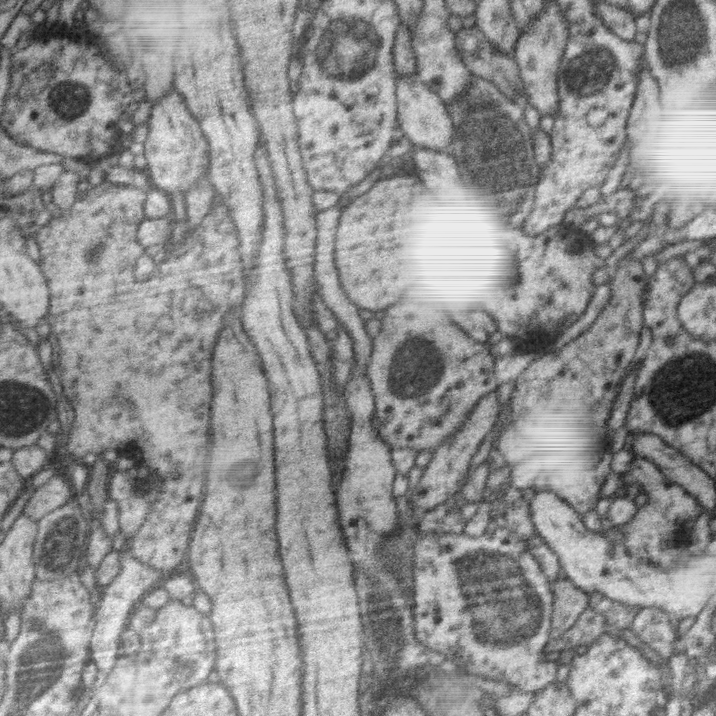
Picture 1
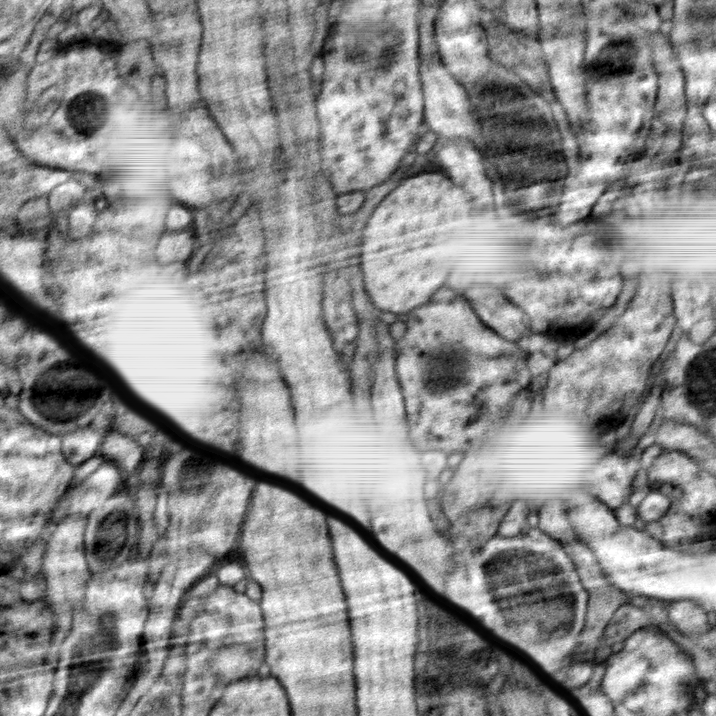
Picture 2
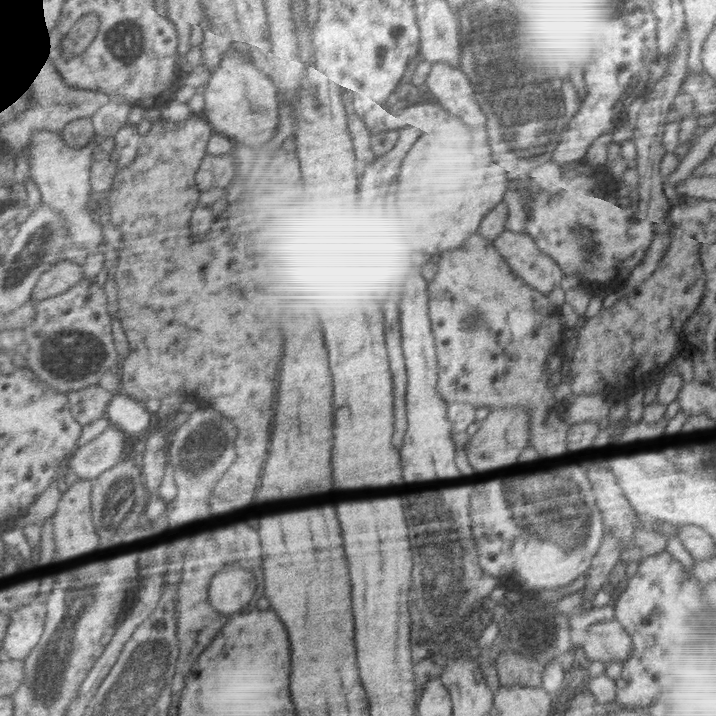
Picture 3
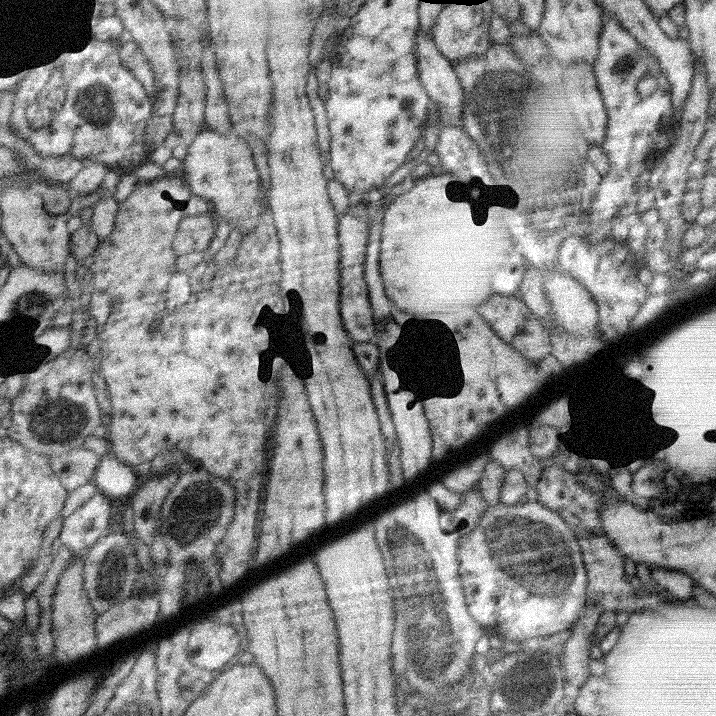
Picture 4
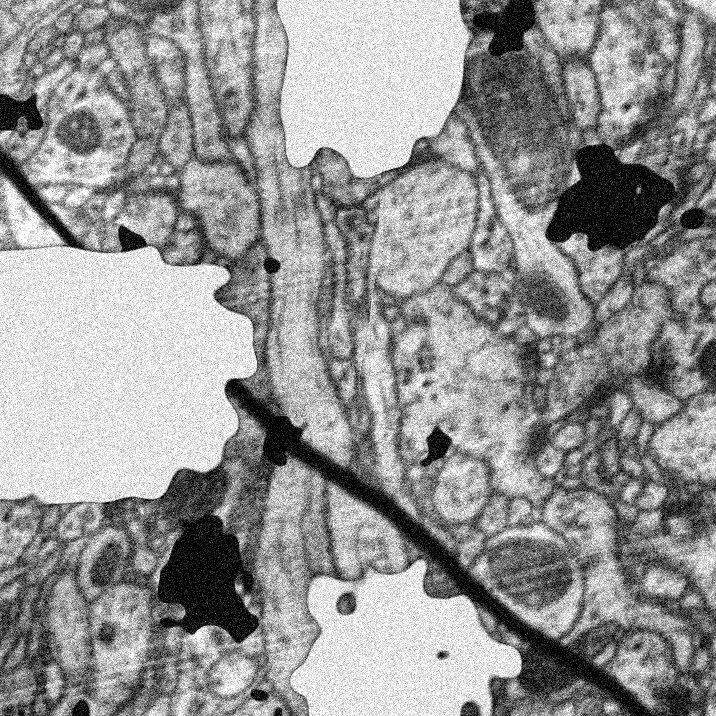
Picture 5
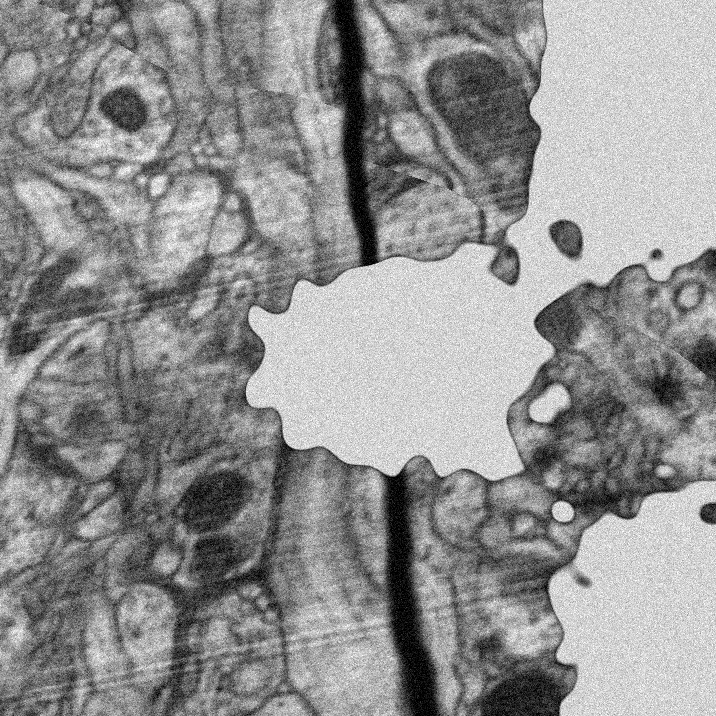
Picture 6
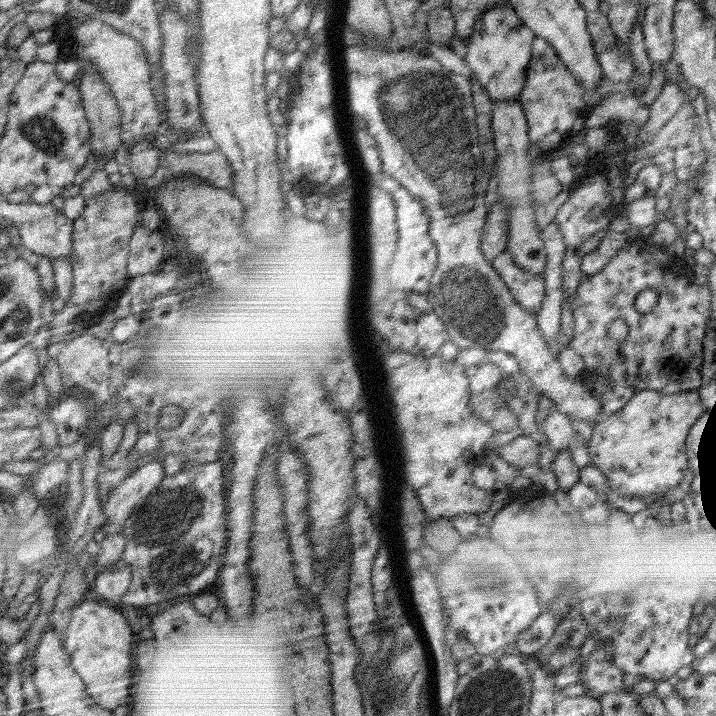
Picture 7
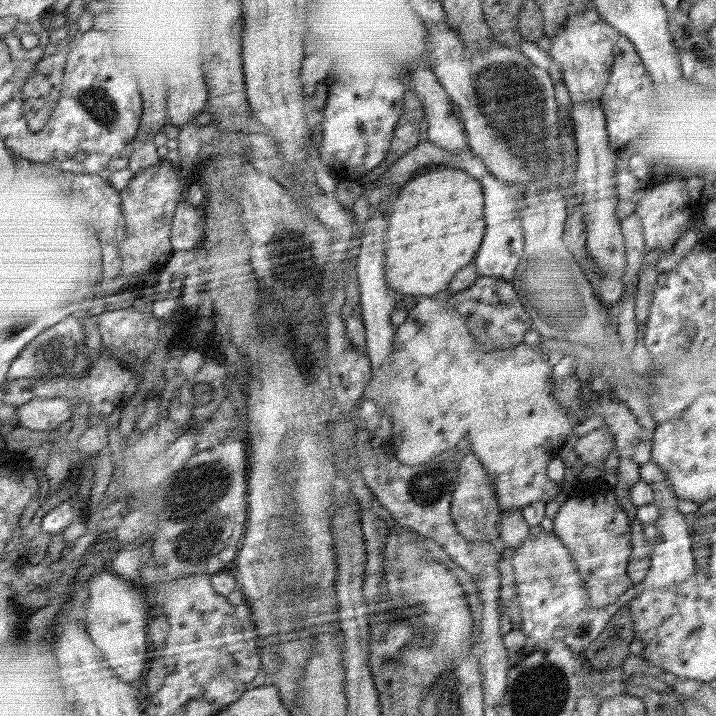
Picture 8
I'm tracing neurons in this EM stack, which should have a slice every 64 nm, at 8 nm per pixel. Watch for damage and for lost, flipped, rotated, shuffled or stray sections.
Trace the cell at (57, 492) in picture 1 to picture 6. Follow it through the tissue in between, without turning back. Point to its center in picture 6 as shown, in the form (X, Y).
(109, 517)

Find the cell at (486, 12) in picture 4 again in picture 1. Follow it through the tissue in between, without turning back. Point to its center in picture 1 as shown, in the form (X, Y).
(439, 65)

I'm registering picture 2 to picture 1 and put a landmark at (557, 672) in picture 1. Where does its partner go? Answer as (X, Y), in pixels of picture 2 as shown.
(592, 671)

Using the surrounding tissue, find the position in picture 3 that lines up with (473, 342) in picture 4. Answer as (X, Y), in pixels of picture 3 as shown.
(485, 277)

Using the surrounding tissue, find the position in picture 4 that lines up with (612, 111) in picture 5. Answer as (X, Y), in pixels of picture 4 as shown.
(623, 137)

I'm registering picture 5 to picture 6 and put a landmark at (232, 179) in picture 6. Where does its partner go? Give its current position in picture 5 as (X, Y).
(186, 197)

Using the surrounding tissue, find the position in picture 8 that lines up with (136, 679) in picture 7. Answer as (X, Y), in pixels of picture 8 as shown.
(151, 654)

